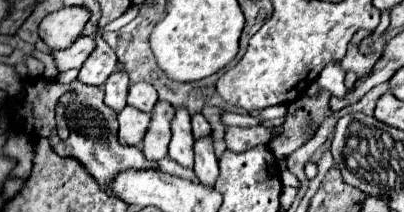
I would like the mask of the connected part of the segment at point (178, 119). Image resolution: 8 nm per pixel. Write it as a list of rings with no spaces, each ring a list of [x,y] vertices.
[[[176,110],[176,116],[172,120],[172,142],[168,148],[168,156],[184,168],[192,168],[192,142],[196,142],[196,138],[190,128],[190,114],[186,110]]]

